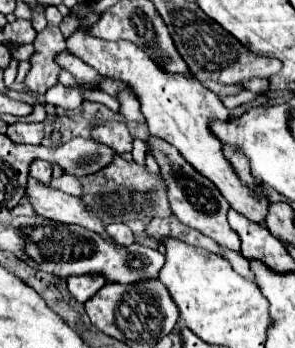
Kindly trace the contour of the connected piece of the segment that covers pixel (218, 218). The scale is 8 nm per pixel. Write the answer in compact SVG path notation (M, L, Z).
M151 139L149 141L149 149L153 153L153 157L157 159L159 163L159 169L163 173L163 179L169 187L169 201L171 201L171 209L173 209L173 215L179 217L179 221L183 221L185 225L209 235L211 239L215 239L221 247L225 249L231 249L235 253L241 251L241 239L239 235L231 229L229 221L227 221L227 211L229 211L229 205L225 201L225 197L215 189L215 185L205 179L203 175L199 175L183 157L181 153L173 147L173 145L167 145L163 143L161 139Z

